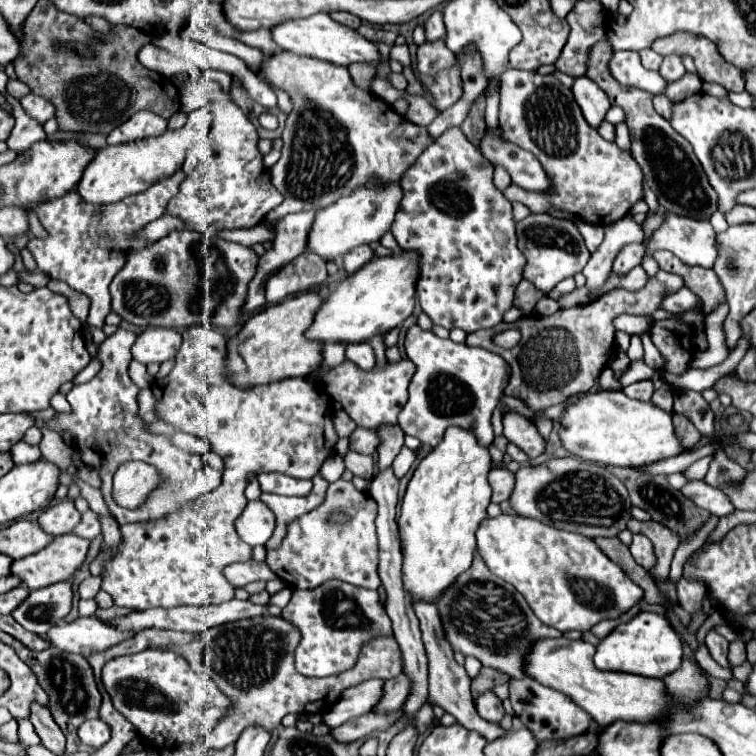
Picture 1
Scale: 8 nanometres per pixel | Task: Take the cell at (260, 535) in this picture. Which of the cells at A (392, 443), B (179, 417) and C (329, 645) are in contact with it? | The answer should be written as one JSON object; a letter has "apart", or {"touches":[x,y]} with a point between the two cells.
{"A":"apart","B":{"touches":[236,531]},"C":"apart"}

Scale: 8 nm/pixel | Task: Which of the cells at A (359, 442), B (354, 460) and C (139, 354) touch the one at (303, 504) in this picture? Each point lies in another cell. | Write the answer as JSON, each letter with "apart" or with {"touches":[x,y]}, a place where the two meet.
{"A":"apart","B":"apart","C":"apart"}

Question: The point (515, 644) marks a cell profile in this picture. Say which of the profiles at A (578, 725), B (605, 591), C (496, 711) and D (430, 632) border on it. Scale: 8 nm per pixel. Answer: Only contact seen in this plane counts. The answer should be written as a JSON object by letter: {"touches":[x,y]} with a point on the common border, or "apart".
{"A":{"touches":[517,677]},"B":{"touches":[518,592]},"C":"apart","D":{"touches":[444,629]}}

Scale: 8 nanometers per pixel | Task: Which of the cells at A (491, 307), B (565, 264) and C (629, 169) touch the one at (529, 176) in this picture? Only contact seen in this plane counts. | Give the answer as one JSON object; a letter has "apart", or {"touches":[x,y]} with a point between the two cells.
{"A":{"touches":[486,157]},"B":"apart","C":{"touches":[536,158]}}

